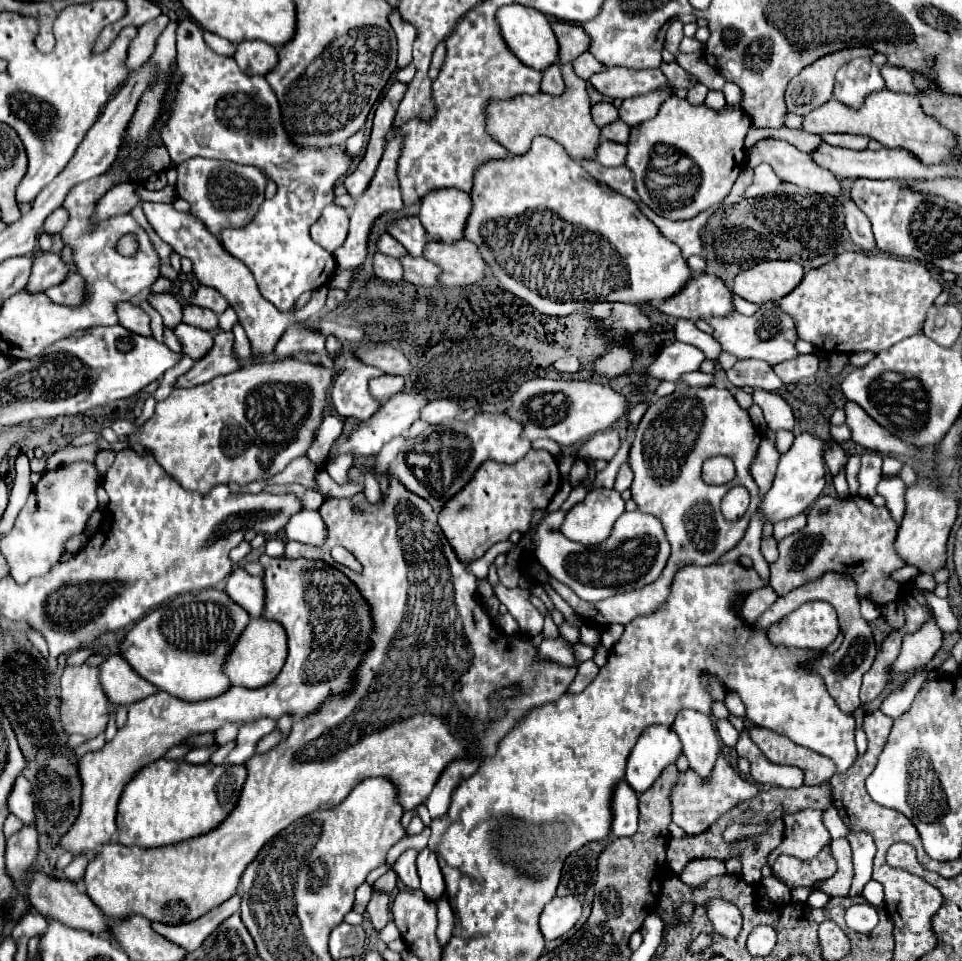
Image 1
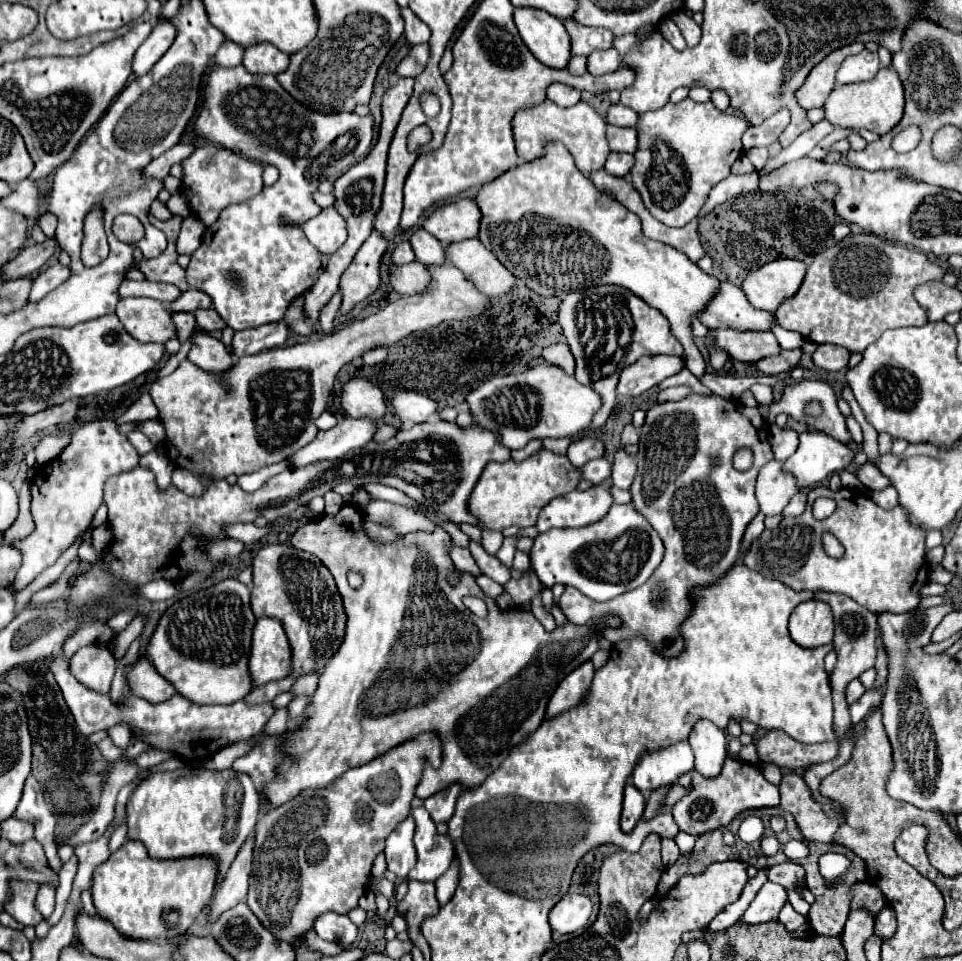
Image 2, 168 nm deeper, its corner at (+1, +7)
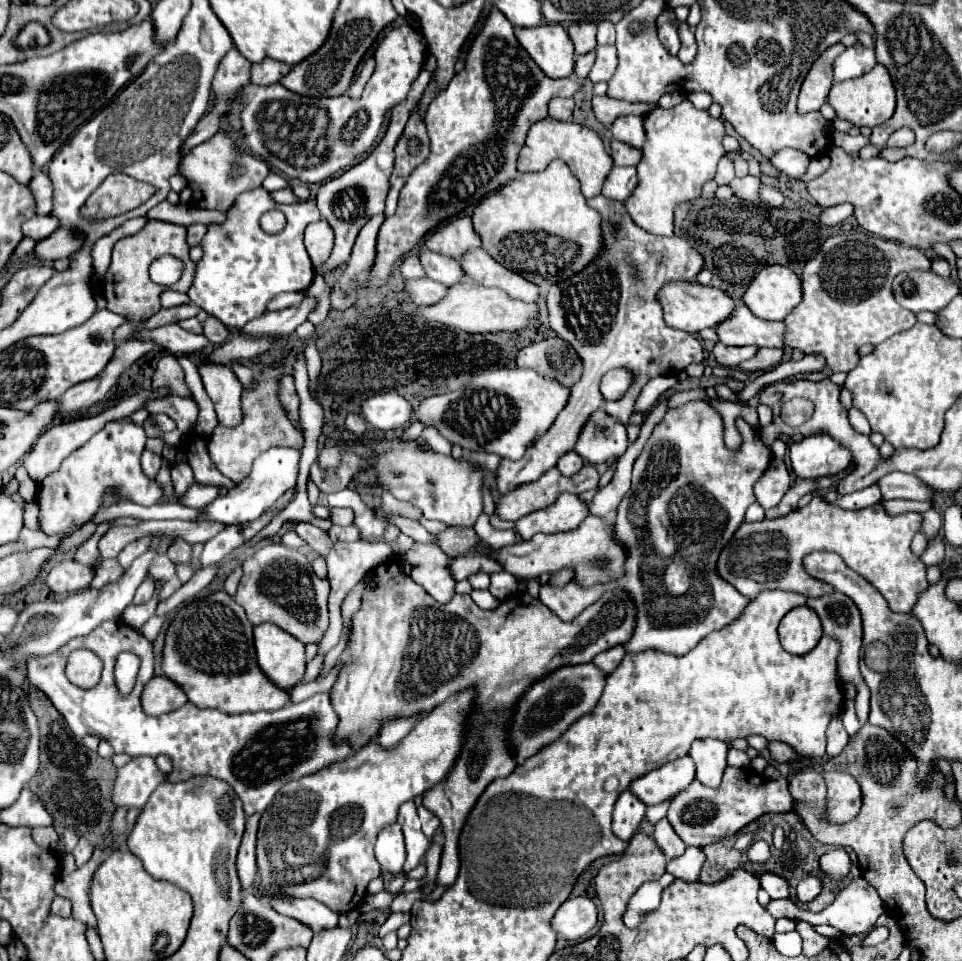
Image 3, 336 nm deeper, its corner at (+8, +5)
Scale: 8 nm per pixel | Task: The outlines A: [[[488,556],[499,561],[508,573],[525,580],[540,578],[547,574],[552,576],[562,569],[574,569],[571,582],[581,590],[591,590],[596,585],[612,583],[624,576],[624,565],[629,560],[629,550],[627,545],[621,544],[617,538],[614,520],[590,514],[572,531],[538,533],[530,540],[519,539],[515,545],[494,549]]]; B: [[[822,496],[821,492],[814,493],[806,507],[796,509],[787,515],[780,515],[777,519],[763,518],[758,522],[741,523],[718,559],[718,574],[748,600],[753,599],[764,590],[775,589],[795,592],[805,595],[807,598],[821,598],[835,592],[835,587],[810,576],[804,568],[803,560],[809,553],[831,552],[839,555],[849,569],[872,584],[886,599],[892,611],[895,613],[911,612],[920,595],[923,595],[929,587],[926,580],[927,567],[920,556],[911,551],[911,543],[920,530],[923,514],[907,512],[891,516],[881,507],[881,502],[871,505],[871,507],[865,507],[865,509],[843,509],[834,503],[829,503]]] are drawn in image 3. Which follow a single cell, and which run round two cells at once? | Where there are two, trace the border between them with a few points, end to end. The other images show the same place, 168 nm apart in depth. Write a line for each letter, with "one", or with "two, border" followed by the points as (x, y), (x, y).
A: one
B: one

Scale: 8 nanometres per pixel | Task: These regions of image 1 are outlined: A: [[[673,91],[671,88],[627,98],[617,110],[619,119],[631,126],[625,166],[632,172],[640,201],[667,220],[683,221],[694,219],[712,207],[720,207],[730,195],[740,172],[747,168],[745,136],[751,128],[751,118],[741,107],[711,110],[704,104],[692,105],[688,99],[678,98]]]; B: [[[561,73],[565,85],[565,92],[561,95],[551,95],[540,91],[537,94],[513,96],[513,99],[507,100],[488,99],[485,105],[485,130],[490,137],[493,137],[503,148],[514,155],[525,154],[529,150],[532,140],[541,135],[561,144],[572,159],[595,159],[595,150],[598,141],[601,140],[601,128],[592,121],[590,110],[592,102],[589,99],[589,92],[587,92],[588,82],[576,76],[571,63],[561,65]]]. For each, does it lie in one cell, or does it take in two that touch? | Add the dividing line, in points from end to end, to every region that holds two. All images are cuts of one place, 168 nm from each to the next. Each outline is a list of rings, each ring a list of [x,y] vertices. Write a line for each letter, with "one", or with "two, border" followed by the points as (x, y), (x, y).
A: two, border (673, 93), (659, 106), (657, 112), (650, 119), (645, 119), (631, 127)
B: one

